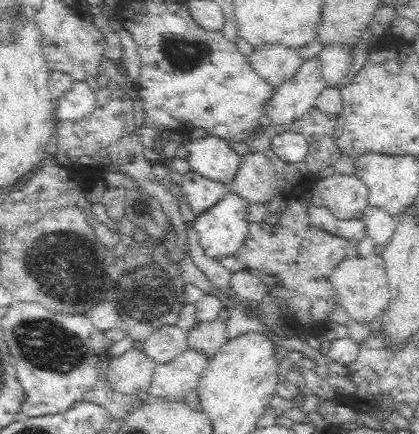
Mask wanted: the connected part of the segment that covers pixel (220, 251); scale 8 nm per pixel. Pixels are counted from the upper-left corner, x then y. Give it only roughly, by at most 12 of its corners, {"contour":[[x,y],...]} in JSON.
{"contour":[[229,190],[197,217],[205,255],[234,256],[251,225],[248,200]]}

